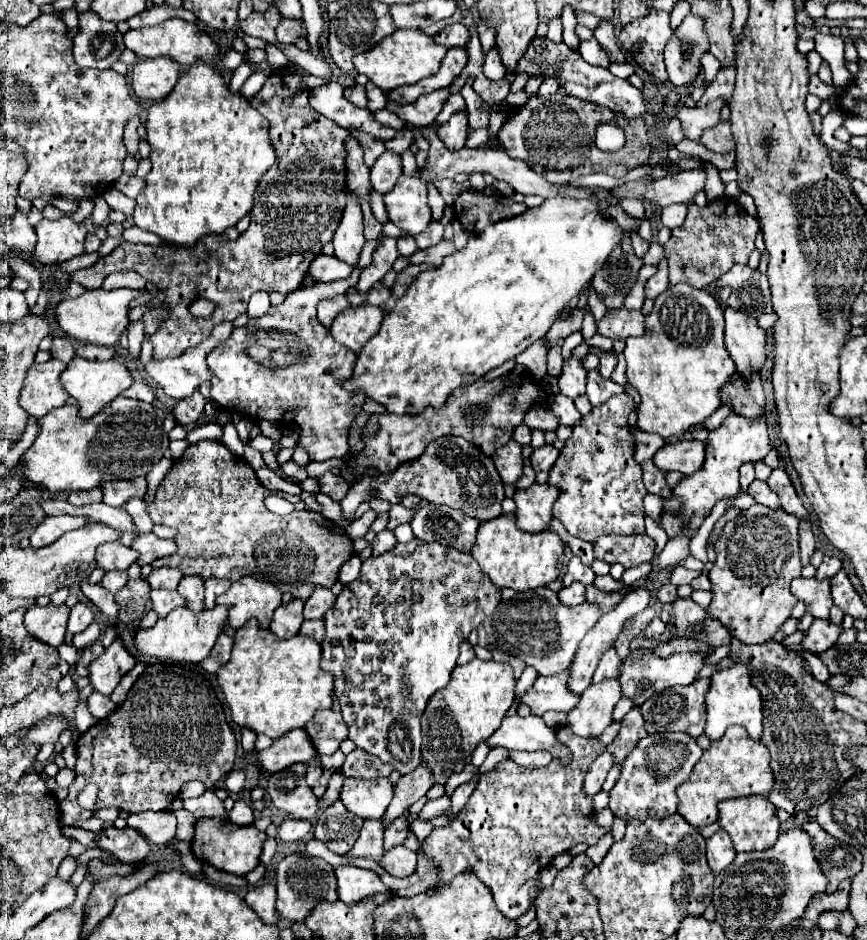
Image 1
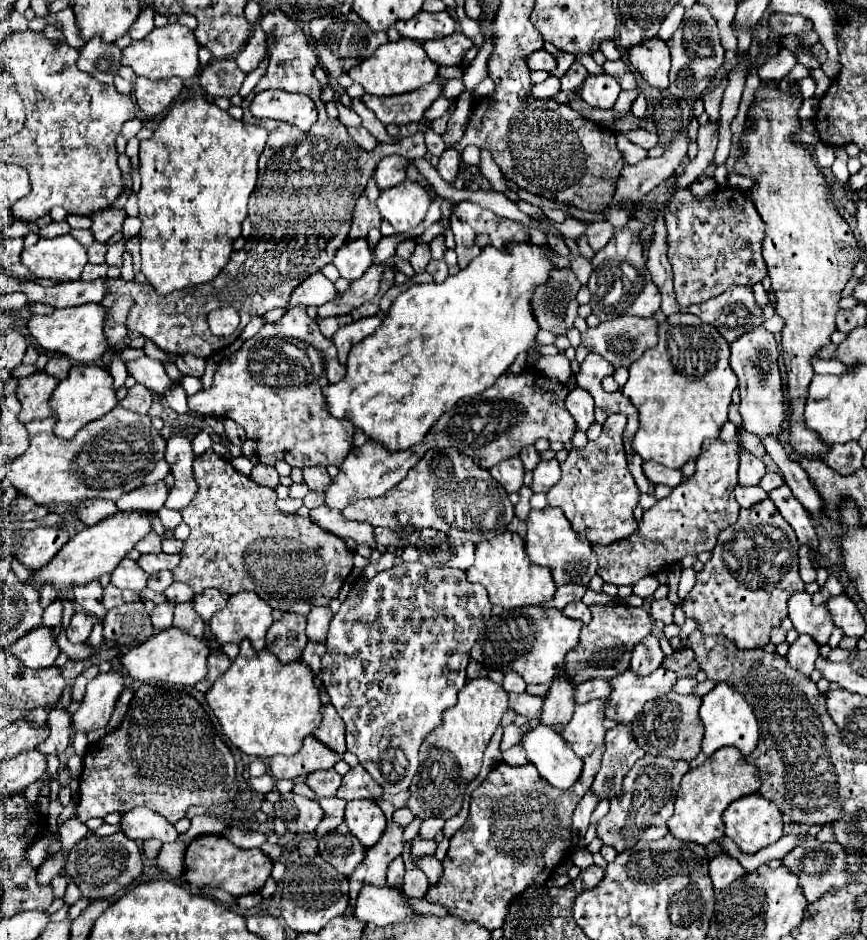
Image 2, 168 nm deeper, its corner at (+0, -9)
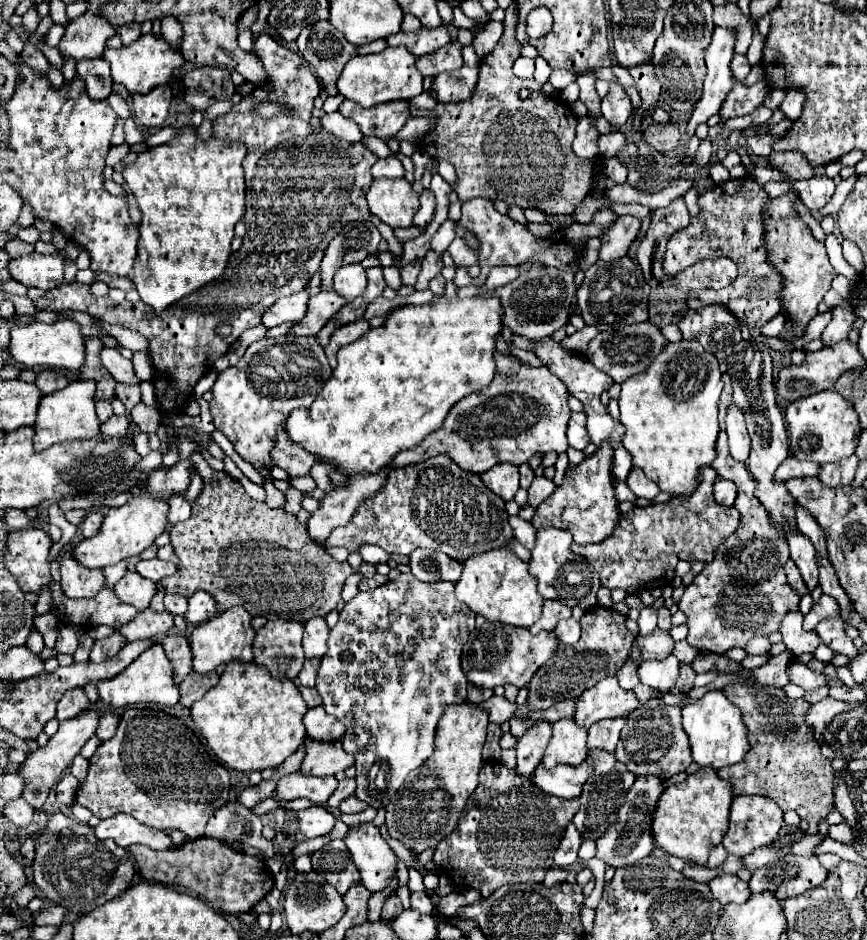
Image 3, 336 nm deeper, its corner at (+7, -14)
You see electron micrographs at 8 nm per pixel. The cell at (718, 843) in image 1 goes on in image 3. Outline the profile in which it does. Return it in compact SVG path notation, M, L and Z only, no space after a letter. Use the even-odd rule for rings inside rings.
M719 874L709 882L713 896L723 904L745 904L751 898L747 882L741 882L735 874Z

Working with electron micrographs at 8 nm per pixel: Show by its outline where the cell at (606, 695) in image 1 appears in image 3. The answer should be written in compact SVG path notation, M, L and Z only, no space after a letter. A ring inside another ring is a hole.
M573 718L559 720L551 728L553 734L543 754L543 766L549 770L557 764L583 764L587 758L587 730L577 728L577 724L573 724Z

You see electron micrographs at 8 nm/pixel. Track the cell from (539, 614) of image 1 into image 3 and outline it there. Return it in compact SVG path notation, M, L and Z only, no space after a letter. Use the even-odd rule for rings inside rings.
M485 622L479 630L473 630L463 652L461 652L461 668L469 680L469 684L477 688L495 688L505 684L515 684L517 688L527 686L533 678L533 672L553 652L557 650L557 638L553 632L539 632L533 636L527 628L509 628L507 624L489 624Z

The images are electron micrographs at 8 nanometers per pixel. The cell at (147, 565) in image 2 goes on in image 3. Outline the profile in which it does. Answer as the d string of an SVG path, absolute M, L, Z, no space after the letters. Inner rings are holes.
M153 558L153 560L141 560L137 564L137 572L143 576L143 578L149 578L153 582L159 582L163 580L165 576L171 576L177 572L177 566L173 562L165 562L165 560L159 560L159 558Z

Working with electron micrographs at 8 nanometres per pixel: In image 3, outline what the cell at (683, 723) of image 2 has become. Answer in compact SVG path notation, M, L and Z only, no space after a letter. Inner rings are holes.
M657 704L655 708L641 706L633 710L621 730L621 740L615 748L615 758L623 762L635 776L659 776L671 778L689 768L691 752L689 740L681 728L681 708Z

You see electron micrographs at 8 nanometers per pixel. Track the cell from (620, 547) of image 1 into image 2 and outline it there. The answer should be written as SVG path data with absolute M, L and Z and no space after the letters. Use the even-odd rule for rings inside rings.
M738 437L732 441L706 439L696 459L694 475L674 487L668 497L644 511L638 533L606 547L592 545L598 559L598 575L614 585L634 585L638 579L678 563L686 555L712 551L718 533L738 519L740 505L734 497L734 487L738 485L736 473L740 467L740 451L742 445Z

